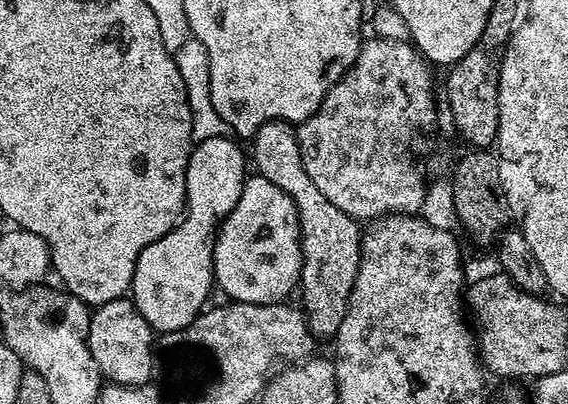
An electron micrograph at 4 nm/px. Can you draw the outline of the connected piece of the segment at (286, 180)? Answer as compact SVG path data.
M284 120L264 122L264 126L254 131L252 143L252 164L258 167L255 168L257 175L268 178L268 182L280 186L280 190L288 193L298 211L302 235L300 304L305 311L306 325L311 334L319 341L329 341L340 330L340 322L344 322L348 298L352 294L360 266L363 229L359 221L344 214L340 206L332 206L332 202L328 202L328 198L316 190L316 182L308 178L308 170L304 170L304 158L300 158L295 125Z

